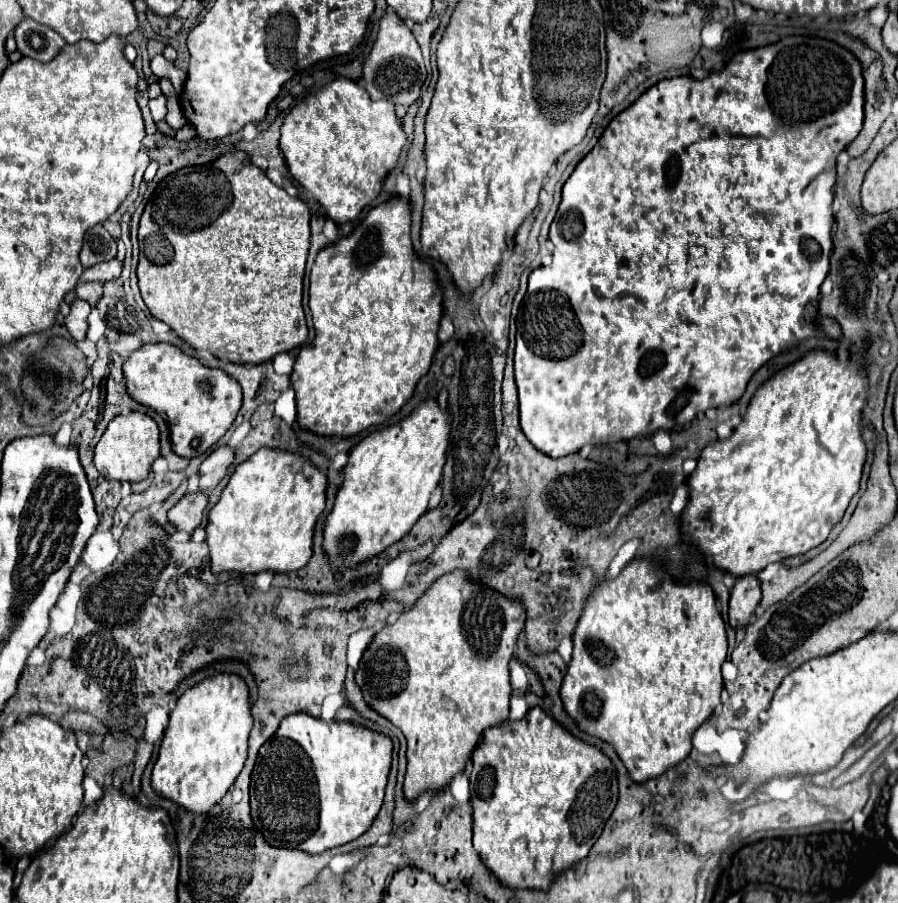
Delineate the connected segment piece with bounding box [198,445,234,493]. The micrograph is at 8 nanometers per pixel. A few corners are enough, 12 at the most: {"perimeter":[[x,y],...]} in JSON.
{"perimeter":[[224,445],[200,465],[198,491],[212,491],[234,461],[234,449]]}

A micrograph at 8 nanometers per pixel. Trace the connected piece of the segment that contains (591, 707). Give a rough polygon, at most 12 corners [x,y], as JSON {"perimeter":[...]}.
{"perimeter":[[634,559],[592,591],[560,699],[638,785],[724,689],[714,591]]}

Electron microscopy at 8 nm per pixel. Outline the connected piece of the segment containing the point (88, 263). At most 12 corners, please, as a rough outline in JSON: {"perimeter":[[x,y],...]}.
{"perimeter":[[94,225],[84,235],[80,261],[92,267],[116,257],[116,241]]}

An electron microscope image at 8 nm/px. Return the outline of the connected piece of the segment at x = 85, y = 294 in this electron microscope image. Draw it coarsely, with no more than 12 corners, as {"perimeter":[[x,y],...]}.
{"perimeter":[[78,283],[76,297],[92,307],[102,299],[102,283]]}

